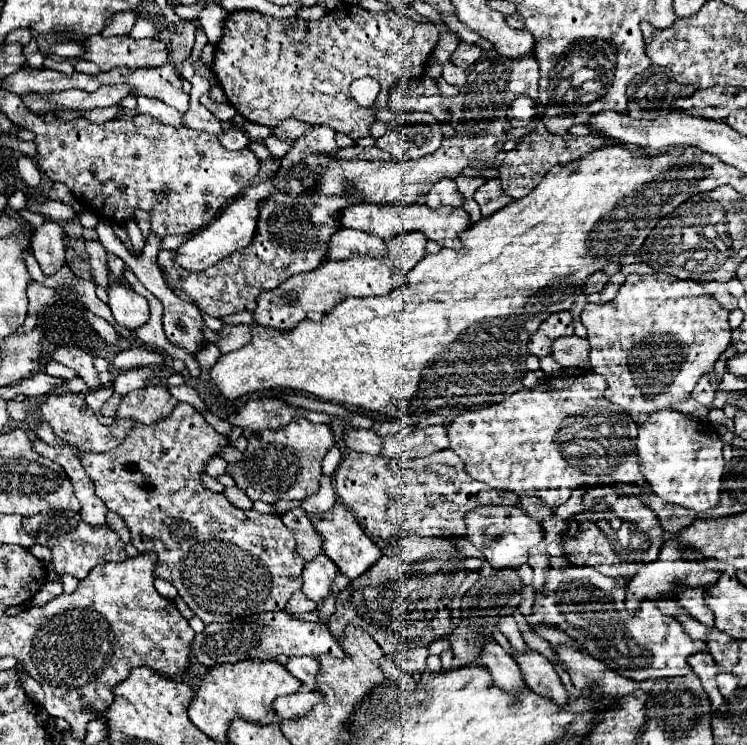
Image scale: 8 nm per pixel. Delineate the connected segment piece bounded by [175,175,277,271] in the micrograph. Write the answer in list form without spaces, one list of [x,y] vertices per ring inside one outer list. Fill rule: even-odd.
[[[271,175],[269,179],[265,179],[259,185],[251,185],[247,189],[241,191],[241,195],[237,195],[237,199],[233,199],[233,203],[229,203],[217,219],[213,219],[213,223],[209,223],[205,229],[197,231],[191,239],[187,239],[183,245],[177,247],[177,255],[175,255],[175,263],[187,271],[203,271],[207,267],[213,267],[217,261],[229,257],[231,253],[247,247],[255,235],[257,229],[257,217],[259,217],[259,203],[269,199],[277,187],[273,187],[275,175]]]

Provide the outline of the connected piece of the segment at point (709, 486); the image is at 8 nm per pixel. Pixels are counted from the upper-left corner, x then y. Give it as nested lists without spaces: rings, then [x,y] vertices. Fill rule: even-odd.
[[[661,409],[649,415],[649,419],[639,425],[637,433],[637,457],[639,469],[651,491],[667,503],[675,503],[693,511],[707,511],[717,507],[721,479],[723,479],[723,441],[712,424],[702,424],[673,409]]]

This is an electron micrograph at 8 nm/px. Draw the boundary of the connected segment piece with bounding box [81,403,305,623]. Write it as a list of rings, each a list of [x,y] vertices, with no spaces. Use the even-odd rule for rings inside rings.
[[[179,403],[167,419],[153,427],[137,423],[121,447],[105,455],[81,455],[81,463],[85,463],[85,471],[95,483],[97,497],[123,517],[131,531],[131,541],[139,551],[155,551],[159,555],[155,575],[173,583],[189,609],[203,619],[203,623],[237,621],[245,615],[283,611],[289,597],[301,589],[301,571],[305,565],[305,559],[295,549],[293,533],[281,523],[279,515],[235,509],[225,495],[201,487],[199,477],[205,473],[205,463],[213,453],[219,453],[219,445],[223,443],[227,445],[227,439],[191,405]]]

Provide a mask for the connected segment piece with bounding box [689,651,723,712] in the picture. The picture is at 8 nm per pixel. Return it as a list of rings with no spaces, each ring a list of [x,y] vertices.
[[[709,651],[695,653],[690,656],[689,665],[691,665],[693,673],[701,680],[703,689],[708,690],[707,695],[711,699],[712,711],[715,712],[721,706],[721,701],[723,701],[721,693],[715,689],[715,687],[717,688],[716,676],[719,673],[718,665]]]

